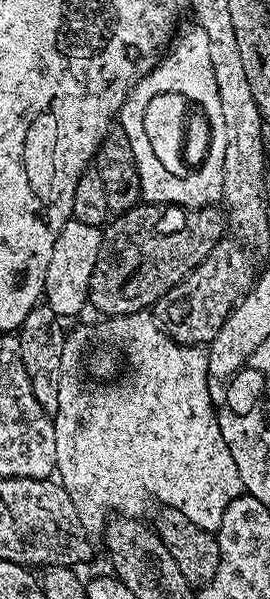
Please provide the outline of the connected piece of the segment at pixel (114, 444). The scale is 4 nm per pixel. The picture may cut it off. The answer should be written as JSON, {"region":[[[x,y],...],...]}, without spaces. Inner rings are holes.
{"region":[[[150,311],[112,317],[101,323],[99,335],[122,349],[126,356],[126,378],[115,385],[90,389],[82,378],[82,352],[90,341],[90,333],[86,329],[70,329],[65,334],[59,410],[52,417],[56,473],[83,525],[90,531],[101,530],[107,520],[106,509],[111,509],[114,515],[141,518],[146,500],[155,497],[159,506],[184,511],[196,527],[217,531],[224,511],[228,511],[228,503],[243,496],[244,490],[240,471],[236,471],[236,459],[232,459],[232,451],[228,451],[228,443],[224,443],[218,414],[214,412],[208,391],[207,350],[201,345],[179,345],[173,341]]]}

